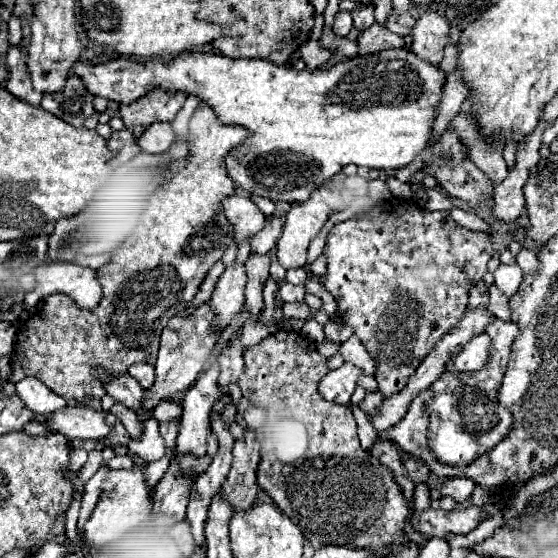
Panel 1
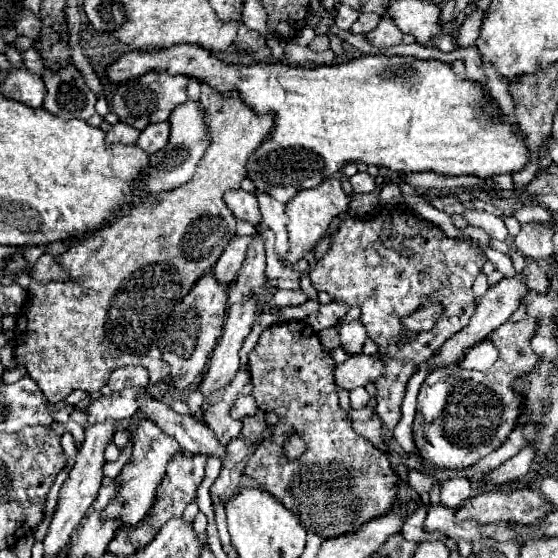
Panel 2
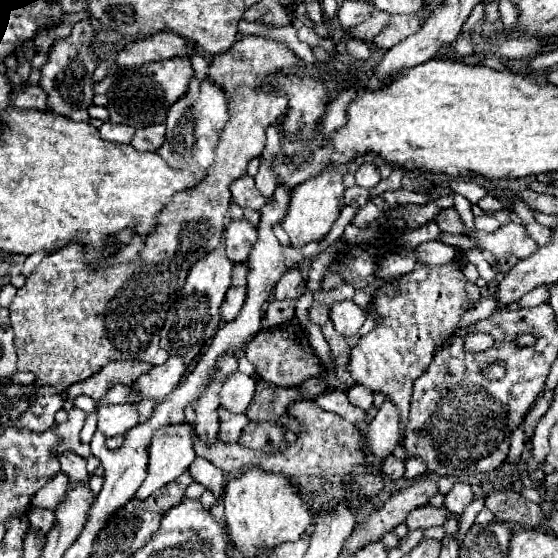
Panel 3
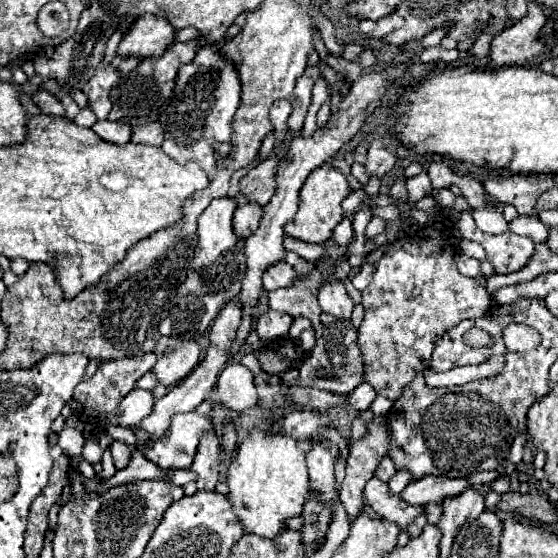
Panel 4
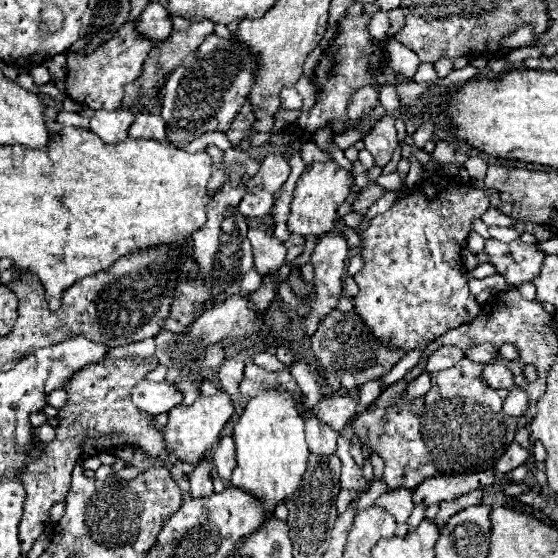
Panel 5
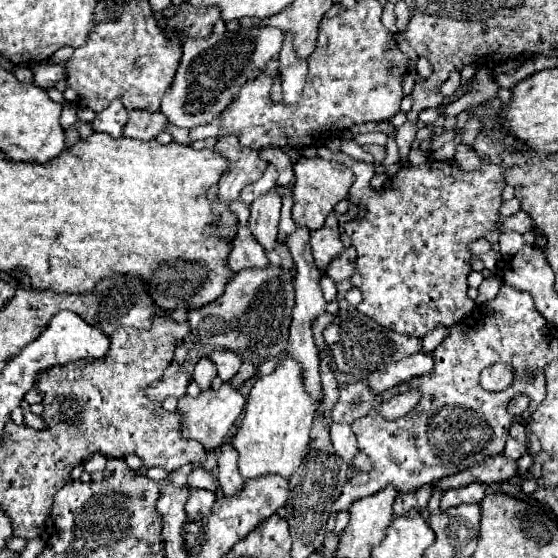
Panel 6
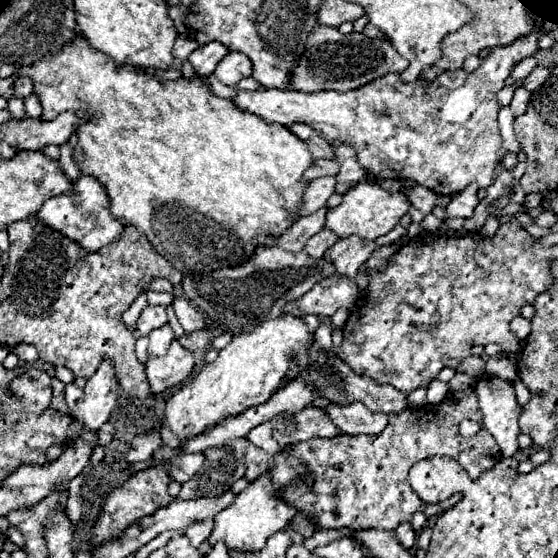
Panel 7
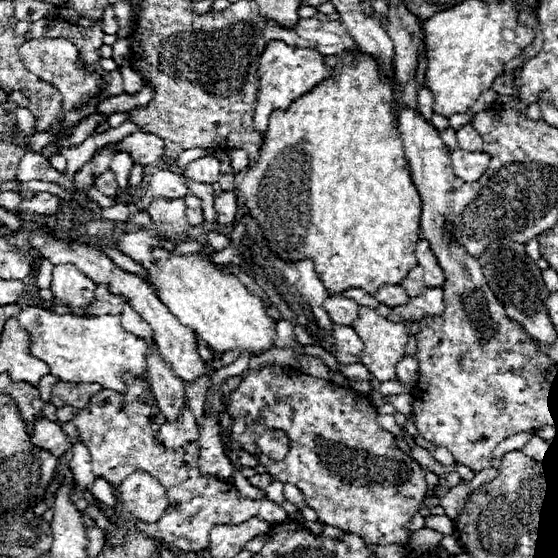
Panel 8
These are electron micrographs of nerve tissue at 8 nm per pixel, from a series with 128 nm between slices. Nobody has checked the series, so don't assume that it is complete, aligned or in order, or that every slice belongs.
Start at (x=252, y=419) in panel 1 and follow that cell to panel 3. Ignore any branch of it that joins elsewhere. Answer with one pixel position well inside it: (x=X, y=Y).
(x=237, y=394)

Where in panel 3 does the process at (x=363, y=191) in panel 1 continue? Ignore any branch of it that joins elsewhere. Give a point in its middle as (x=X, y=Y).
(x=368, y=176)

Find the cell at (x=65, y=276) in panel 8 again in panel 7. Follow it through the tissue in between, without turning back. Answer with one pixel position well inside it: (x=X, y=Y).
(x=185, y=468)

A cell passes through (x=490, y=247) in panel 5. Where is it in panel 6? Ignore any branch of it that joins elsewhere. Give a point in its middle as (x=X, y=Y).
(x=528, y=271)

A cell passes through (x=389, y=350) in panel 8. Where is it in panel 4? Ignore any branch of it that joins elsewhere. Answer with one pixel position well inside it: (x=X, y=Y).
(x=320, y=205)

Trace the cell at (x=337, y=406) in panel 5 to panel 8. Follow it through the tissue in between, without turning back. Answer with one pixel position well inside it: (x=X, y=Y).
(x=170, y=394)

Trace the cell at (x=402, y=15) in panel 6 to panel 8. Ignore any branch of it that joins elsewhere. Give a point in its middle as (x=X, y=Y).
(x=537, y=448)

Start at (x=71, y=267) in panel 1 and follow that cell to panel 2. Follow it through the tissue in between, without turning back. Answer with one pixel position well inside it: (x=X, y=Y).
(x=46, y=269)

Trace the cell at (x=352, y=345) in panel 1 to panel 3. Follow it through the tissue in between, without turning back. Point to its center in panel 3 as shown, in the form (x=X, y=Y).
(x=348, y=318)

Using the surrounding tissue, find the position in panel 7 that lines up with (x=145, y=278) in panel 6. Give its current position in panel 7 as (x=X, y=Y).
(x=162, y=214)

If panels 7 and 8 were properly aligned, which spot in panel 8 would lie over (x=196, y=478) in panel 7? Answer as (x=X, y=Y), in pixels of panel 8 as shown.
(x=64, y=270)

